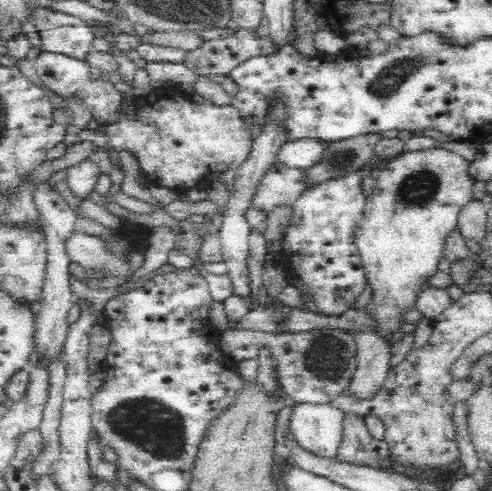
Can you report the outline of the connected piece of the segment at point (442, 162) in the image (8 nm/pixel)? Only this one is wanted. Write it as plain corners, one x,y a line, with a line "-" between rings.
435,146
424,150
404,150
397,155
398,158
388,160
386,168
380,170
374,192
366,197
362,220
355,229
355,246
373,293
367,305
368,311
380,321
374,332
380,336
396,336
400,340
399,326
404,324
401,312
415,308
414,292
425,288
427,285
423,279
438,269
443,257
444,238
452,228
457,228
457,212
471,201
476,180
468,172
468,161
446,148

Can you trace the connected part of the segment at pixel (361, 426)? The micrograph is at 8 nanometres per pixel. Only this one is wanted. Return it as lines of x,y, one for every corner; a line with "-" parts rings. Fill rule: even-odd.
344,413
343,439
336,460
360,466
373,466
382,456
389,456
388,443
372,438
365,417

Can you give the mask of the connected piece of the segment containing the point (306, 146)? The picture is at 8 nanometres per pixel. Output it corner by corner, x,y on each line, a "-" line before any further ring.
310,138
287,140
280,146
280,150
276,154
276,161
286,167
304,169
320,160
322,150
324,150
322,141

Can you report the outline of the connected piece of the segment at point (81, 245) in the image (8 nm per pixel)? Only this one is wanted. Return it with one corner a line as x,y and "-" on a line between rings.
73,231
65,246
69,260
86,269
108,270
114,277
126,276
131,271
130,264
106,252
105,245
96,236

